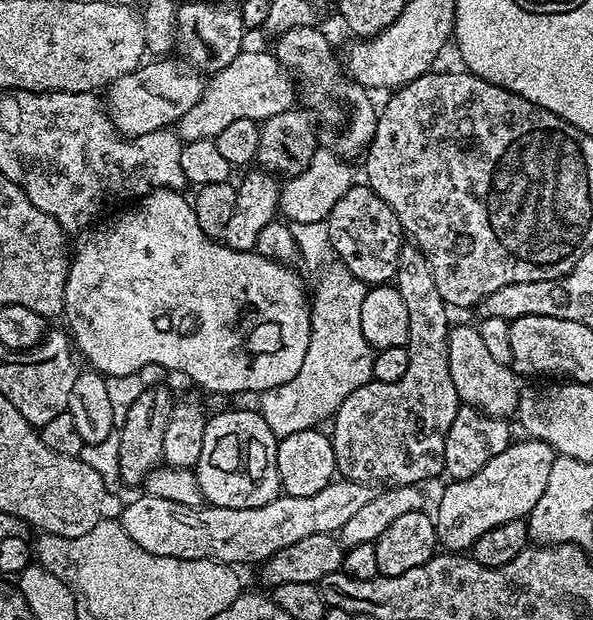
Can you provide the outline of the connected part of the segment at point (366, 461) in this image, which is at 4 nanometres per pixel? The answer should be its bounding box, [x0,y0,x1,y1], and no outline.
[330,243,462,486]

